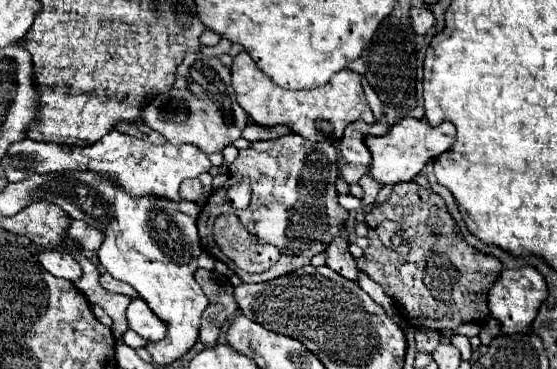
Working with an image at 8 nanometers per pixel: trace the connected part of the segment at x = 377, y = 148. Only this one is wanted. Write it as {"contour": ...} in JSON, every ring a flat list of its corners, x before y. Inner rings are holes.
{"contour":[[412,116,400,118,384,136,368,136,364,142,372,152,370,172,382,184,398,184,410,182,424,168,424,164,442,152,450,150,456,138,456,126,452,122,442,122,440,126,430,126,426,120,418,120]]}

